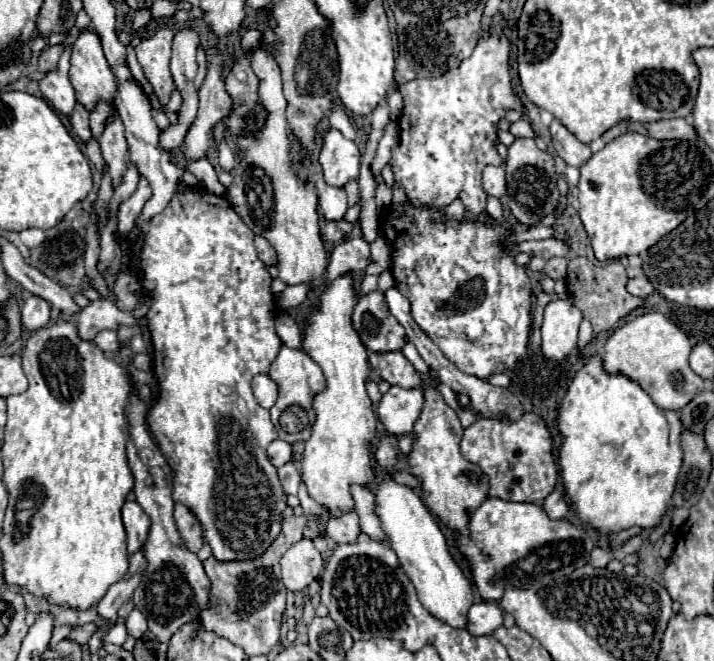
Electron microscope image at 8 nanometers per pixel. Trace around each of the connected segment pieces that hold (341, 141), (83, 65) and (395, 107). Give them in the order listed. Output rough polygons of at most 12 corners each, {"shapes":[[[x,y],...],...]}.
{"shapes":[[[335,128],[319,162],[331,186],[359,178],[359,148]],[[97,34],[73,44],[69,80],[93,110],[113,102],[115,76]],[[397,88],[387,96],[391,120],[397,120],[403,109],[403,98]]]}

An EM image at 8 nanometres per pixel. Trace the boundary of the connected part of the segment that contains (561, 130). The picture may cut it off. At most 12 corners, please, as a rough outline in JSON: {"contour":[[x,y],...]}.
{"contour":[[553,120],[553,144],[569,166],[591,158],[589,144],[579,142],[559,120]]}

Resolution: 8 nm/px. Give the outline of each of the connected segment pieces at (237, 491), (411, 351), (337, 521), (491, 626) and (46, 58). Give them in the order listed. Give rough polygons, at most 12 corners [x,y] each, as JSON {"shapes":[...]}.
{"shapes":[[[229,200],[139,228],[147,426],[219,560],[287,494],[251,392],[281,348]],[[405,338],[401,350],[405,358],[425,376],[425,384],[437,386],[429,368],[417,354],[413,342]],[[353,508],[329,516],[327,536],[337,544],[357,540],[359,518]],[[495,602],[469,610],[467,630],[473,636],[493,634],[503,624]],[[49,46],[39,56],[37,70],[57,70],[63,46]]]}

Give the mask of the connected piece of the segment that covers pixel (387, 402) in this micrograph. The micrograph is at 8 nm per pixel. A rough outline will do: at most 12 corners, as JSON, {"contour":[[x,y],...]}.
{"contour":[[391,386],[377,416],[395,436],[421,416],[423,390]]}

